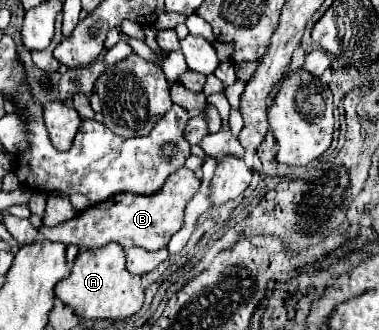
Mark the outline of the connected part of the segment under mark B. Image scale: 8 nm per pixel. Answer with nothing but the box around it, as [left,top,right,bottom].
[38,168,200,252]

